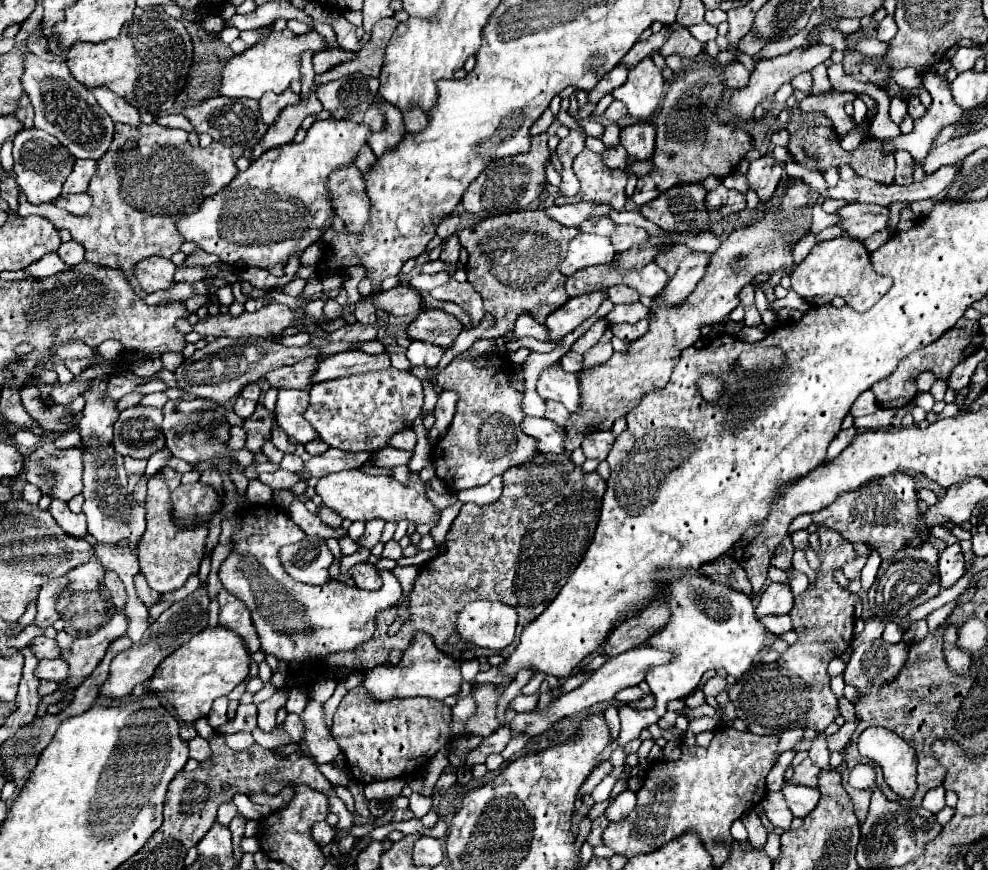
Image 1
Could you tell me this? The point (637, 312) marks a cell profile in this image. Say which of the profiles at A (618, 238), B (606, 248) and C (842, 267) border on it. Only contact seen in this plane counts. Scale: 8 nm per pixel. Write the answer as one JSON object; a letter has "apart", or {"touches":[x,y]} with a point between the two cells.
{"A":"apart","B":"apart","C":"apart"}

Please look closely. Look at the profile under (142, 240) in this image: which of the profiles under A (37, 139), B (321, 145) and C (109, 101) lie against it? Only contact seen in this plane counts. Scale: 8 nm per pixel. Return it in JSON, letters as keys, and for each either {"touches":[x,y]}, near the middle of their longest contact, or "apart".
{"A":{"touches":[33,203]},"B":{"touches":[200,206]},"C":{"touches":[127,124]}}

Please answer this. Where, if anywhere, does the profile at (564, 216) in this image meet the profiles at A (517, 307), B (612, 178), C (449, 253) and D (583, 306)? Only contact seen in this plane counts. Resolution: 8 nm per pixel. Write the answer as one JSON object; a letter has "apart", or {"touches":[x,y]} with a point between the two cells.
{"A":{"touches":[558,221]},"B":{"touches":[591,201]},"C":"apart","D":"apart"}

